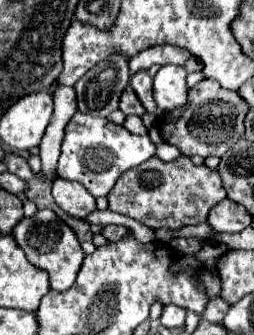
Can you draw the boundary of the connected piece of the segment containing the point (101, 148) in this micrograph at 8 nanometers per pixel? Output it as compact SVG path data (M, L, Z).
M76 113L66 125L56 173L62 179L82 183L90 195L104 197L110 193L124 171L148 161L154 151L156 145L150 141L148 135L132 135L124 125L116 125L104 117Z

